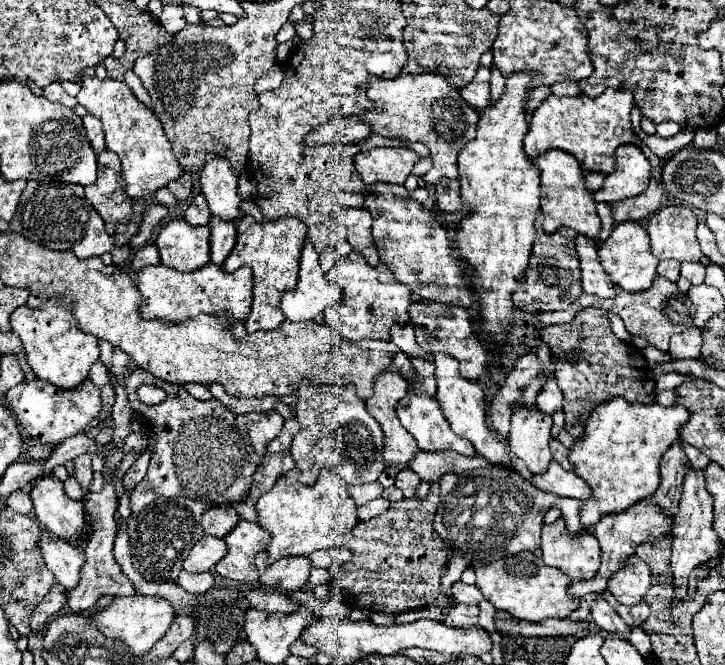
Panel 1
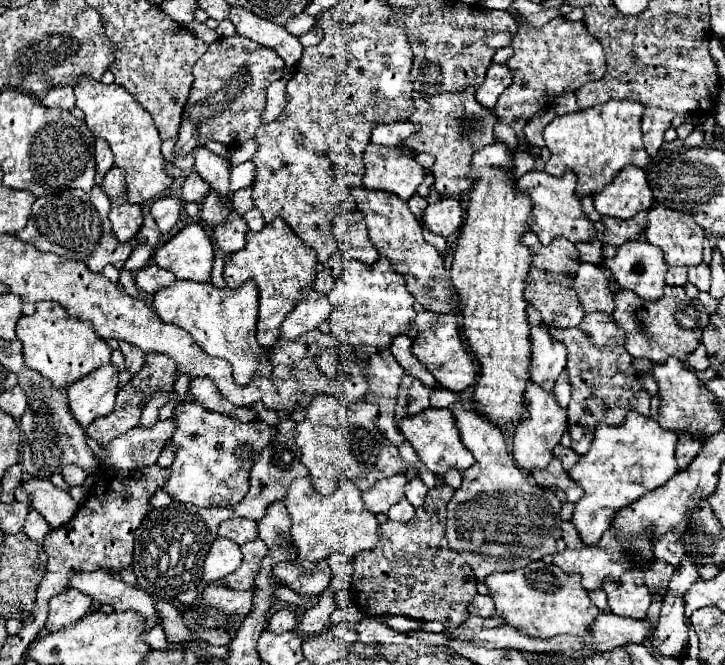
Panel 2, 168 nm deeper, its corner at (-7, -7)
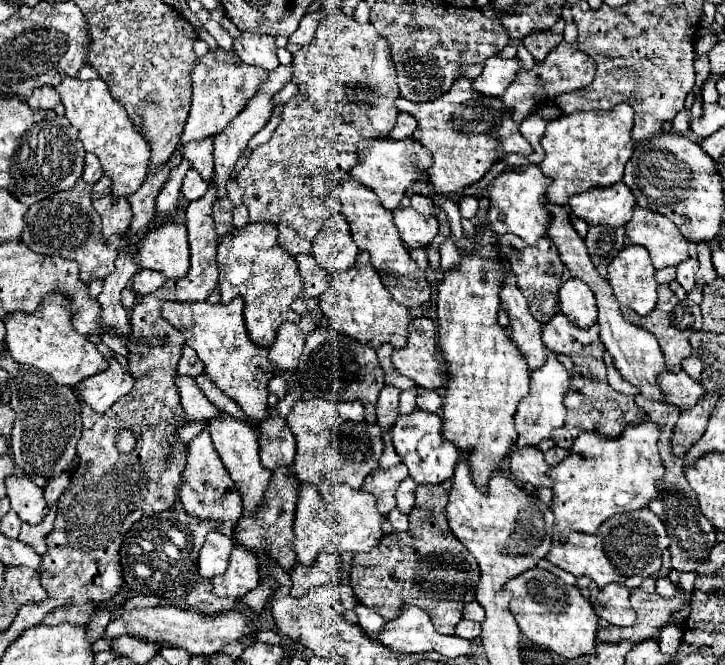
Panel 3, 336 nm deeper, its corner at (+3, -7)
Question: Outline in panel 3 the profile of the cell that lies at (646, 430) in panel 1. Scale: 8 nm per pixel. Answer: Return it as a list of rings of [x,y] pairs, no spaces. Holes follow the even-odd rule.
[[[650,422],[626,428],[618,440],[606,440],[596,432],[584,432],[578,436],[570,456],[548,470],[548,478],[554,482],[554,498],[550,506],[554,514],[554,530],[562,538],[570,532],[594,534],[600,524],[614,514],[646,508],[648,502],[658,496],[658,488],[654,488],[656,480],[664,476],[656,448],[658,436],[660,428]]]

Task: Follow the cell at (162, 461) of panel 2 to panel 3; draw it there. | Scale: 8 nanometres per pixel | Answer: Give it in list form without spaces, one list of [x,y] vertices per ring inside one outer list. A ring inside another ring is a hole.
[[[194,421],[187,423],[176,431],[176,440],[180,440],[180,442],[187,444],[206,426],[207,421]]]

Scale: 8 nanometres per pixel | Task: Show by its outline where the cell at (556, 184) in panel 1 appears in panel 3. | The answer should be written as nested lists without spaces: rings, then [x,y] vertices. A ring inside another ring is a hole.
[[[528,164],[522,166],[522,170],[506,170],[498,174],[486,188],[486,198],[488,198],[488,226],[494,234],[516,234],[520,236],[526,244],[536,244],[538,238],[546,236],[546,224],[550,220],[550,214],[544,212],[544,194],[546,188],[550,186],[550,178],[542,174],[540,166]]]

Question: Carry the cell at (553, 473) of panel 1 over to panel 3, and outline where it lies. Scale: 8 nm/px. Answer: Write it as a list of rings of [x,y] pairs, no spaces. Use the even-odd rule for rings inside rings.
[[[526,446],[522,450],[512,450],[508,456],[510,456],[510,472],[514,474],[514,478],[526,480],[534,486],[550,488],[550,478],[546,476],[548,464],[540,450],[536,450],[534,446]]]

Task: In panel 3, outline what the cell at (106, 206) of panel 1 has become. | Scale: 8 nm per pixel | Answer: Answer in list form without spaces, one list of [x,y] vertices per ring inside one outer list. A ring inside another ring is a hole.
[[[100,178],[94,188],[92,188],[92,206],[94,210],[100,214],[102,218],[102,232],[104,238],[112,236],[112,234],[120,234],[124,236],[130,228],[130,220],[132,220],[132,208],[128,204],[126,198],[118,198],[114,200],[110,194],[110,178]]]

